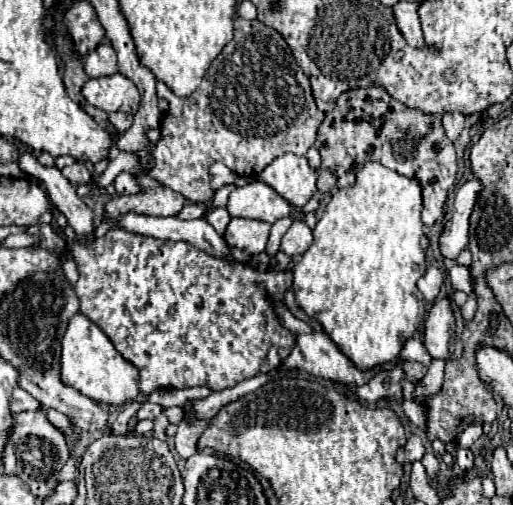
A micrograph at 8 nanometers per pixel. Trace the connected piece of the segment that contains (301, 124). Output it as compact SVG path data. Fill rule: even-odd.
M236 17L234 39L214 59L200 87L190 97L176 97L162 81L158 81L158 97L166 99L170 103L170 109L160 123L162 139L154 145L156 163L152 167L152 177L158 179L162 185L182 193L188 201L204 205L208 205L214 195L208 180L212 163L222 161L240 177L258 177L266 165L270 165L276 157L284 153L306 155L306 151L316 141L316 131L320 123L324 121L324 113L318 111L314 103L310 81L296 63L284 37L258 19L246 21Z

